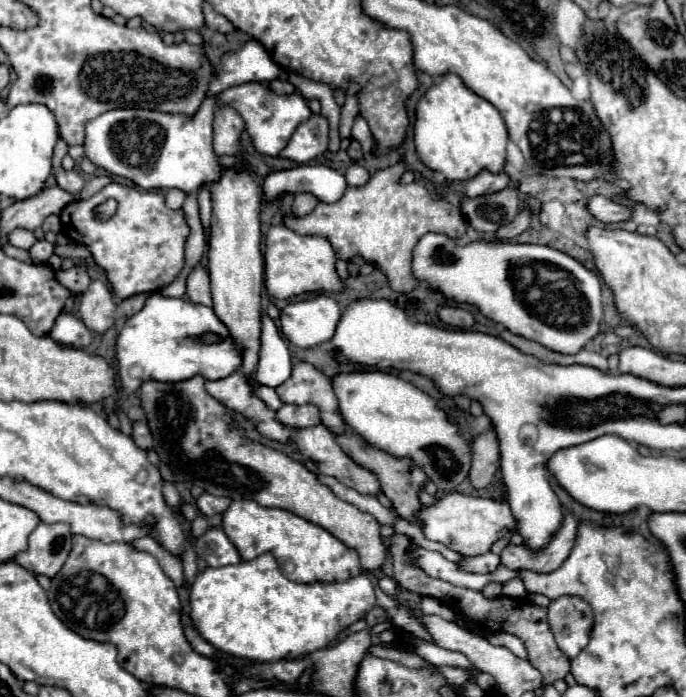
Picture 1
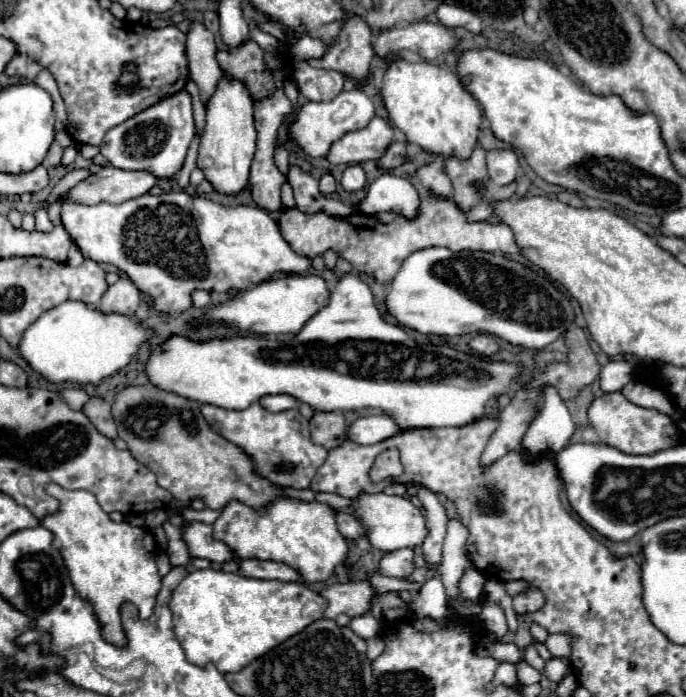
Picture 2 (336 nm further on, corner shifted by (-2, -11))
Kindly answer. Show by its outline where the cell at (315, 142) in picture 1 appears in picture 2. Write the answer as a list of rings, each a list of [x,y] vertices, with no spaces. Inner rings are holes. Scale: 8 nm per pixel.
[[[372,118],[372,122],[356,132],[344,134],[332,144],[328,160],[332,164],[358,164],[366,160],[380,160],[386,148],[394,142],[394,128],[384,118]]]

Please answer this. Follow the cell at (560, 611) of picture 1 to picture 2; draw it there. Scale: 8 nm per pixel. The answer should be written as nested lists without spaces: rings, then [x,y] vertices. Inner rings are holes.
[[[550,634],[546,640],[546,648],[554,658],[568,658],[570,656],[570,636],[566,634]]]

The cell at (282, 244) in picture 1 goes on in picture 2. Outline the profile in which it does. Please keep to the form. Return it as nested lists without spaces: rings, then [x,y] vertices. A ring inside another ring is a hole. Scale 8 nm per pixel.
[[[186,190],[166,192],[162,196],[144,194],[122,204],[100,202],[96,206],[64,200],[62,202],[62,224],[72,236],[72,240],[82,250],[84,258],[106,262],[122,272],[154,300],[154,308],[166,314],[180,314],[192,306],[190,294],[192,290],[208,290],[208,292],[230,292],[244,290],[252,282],[258,284],[276,272],[306,272],[310,268],[310,258],[296,254],[288,242],[282,238],[276,220],[258,206],[224,206],[212,202],[204,196],[190,196]],[[124,226],[128,234],[128,250],[124,244]]]

